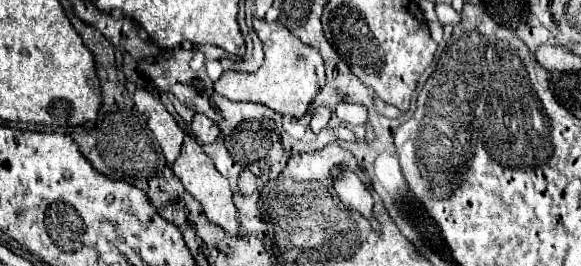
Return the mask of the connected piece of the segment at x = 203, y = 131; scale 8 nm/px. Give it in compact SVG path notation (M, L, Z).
M196 114L190 128L200 144L214 144L220 136L220 126L216 126L216 122L206 118L204 114Z

